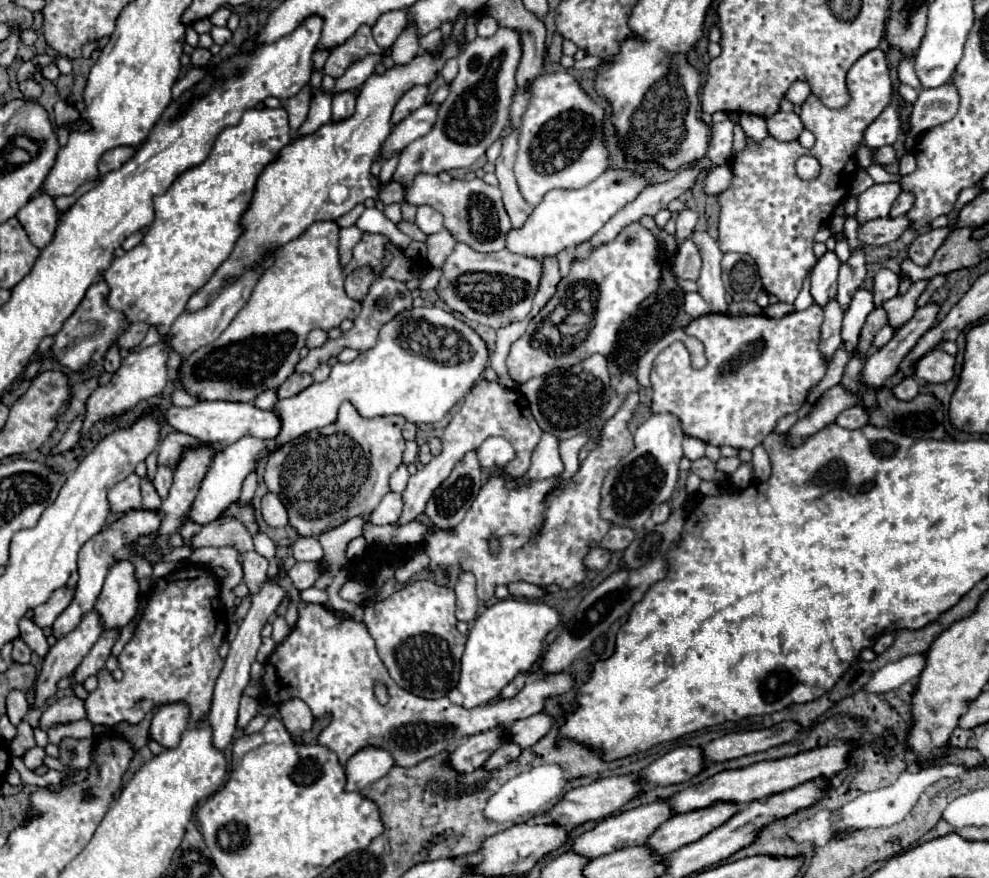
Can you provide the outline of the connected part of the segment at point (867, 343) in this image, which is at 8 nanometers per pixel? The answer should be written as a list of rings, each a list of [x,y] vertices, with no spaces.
[[[875,308],[869,316],[867,316],[867,322],[861,330],[861,336],[859,336],[859,342],[855,346],[855,354],[859,358],[865,358],[865,352],[869,352],[871,344],[873,344],[873,338],[875,334],[887,324],[887,312],[883,308]]]

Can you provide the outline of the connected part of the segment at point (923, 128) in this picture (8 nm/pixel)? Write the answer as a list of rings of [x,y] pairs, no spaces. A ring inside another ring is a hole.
[[[951,82],[939,88],[921,90],[909,118],[909,130],[905,134],[905,150],[911,150],[923,132],[929,132],[937,124],[949,122],[957,114],[957,108],[959,108],[959,96]]]

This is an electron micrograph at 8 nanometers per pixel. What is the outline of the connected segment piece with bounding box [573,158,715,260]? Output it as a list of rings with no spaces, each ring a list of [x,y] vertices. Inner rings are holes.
[[[703,158],[703,160],[695,162],[693,166],[689,166],[689,168],[681,170],[681,172],[677,172],[677,176],[675,176],[673,180],[669,180],[669,182],[665,182],[665,184],[647,186],[631,204],[623,206],[615,216],[611,216],[611,220],[609,220],[595,236],[591,236],[591,240],[585,240],[585,242],[591,242],[591,246],[585,244],[585,242],[579,244],[579,246],[575,246],[575,256],[573,256],[573,260],[583,260],[583,256],[587,256],[587,252],[591,252],[591,248],[599,248],[599,244],[607,244],[607,242],[615,240],[615,238],[619,236],[619,232],[623,232],[623,228],[629,226],[631,222],[639,222],[643,216],[655,216],[659,210],[665,210],[671,200],[675,200],[677,196],[681,196],[685,190],[691,190],[691,188],[693,188],[693,182],[701,176],[701,172],[711,172],[713,168],[715,168],[715,164],[713,164],[709,158]]]

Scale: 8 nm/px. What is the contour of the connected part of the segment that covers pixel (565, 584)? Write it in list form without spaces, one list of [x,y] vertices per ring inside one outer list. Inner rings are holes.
[[[633,392],[627,396],[627,400],[619,408],[619,412],[601,428],[601,434],[603,434],[601,444],[587,456],[587,460],[581,464],[575,478],[571,482],[563,484],[563,488],[555,482],[555,478],[547,478],[543,482],[533,482],[531,486],[521,486],[515,490],[505,488],[503,478],[489,480],[477,494],[477,498],[471,504],[471,508],[467,510],[465,518],[455,526],[455,534],[445,534],[441,530],[435,530],[433,534],[429,534],[423,540],[423,546],[427,548],[427,554],[431,556],[429,570],[447,570],[449,566],[453,566],[457,570],[473,572],[477,578],[477,596],[481,600],[493,598],[495,588],[499,584],[511,584],[517,580],[525,580],[525,582],[539,584],[539,586],[559,584],[561,588],[567,588],[567,590],[581,584],[587,574],[587,570],[583,566],[583,556],[589,552],[589,542],[599,542],[611,528],[609,522],[603,520],[597,510],[599,498],[601,498],[599,490],[601,490],[605,472],[611,466],[615,466],[619,462],[619,458],[625,456],[633,448],[633,434],[627,430],[627,422],[631,420],[631,414],[633,414],[637,402],[639,402],[639,394]],[[491,532],[497,534],[501,540],[499,556],[493,556],[489,552],[487,538]]]

